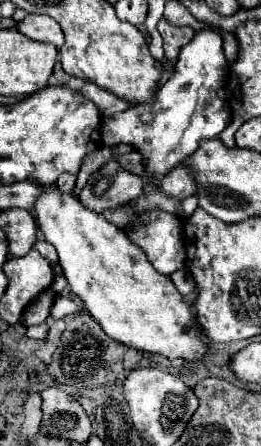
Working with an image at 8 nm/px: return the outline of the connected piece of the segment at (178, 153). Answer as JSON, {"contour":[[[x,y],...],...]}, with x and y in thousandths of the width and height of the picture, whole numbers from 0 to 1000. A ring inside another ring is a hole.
{"contour":[[[785,56],[747,83],[693,110],[670,168],[602,200],[586,235],[517,235],[471,253],[441,253],[387,267],[387,307],[402,325],[502,325],[548,352],[556,388],[594,419],[609,406],[670,379],[709,352],[747,343],[770,316],[824,312],[885,271],[877,235],[831,213],[862,195],[877,168],[877,146],[854,119],[854,65],[824,56]],[[571,249],[586,258],[579,276],[548,276],[533,258]]]}

